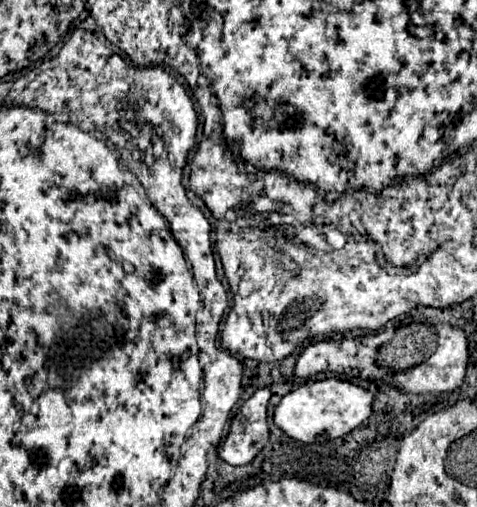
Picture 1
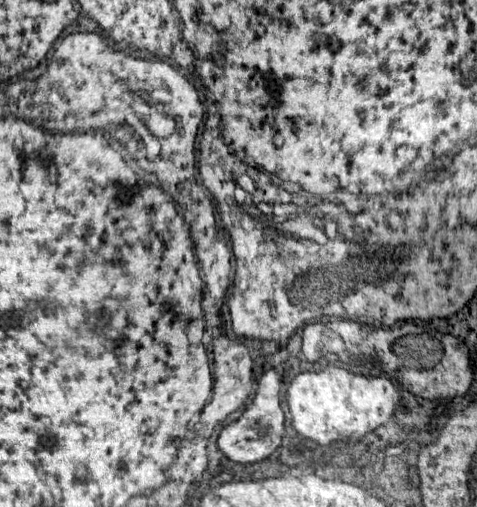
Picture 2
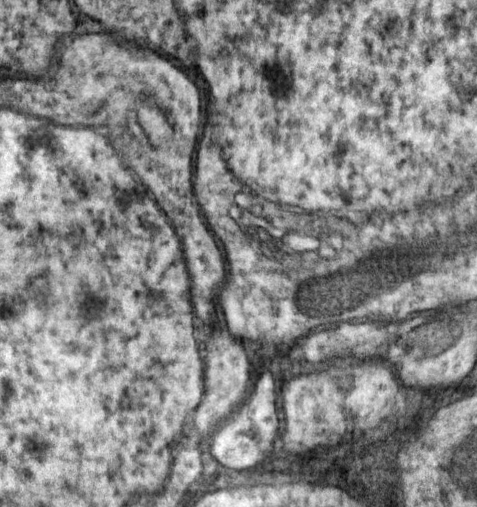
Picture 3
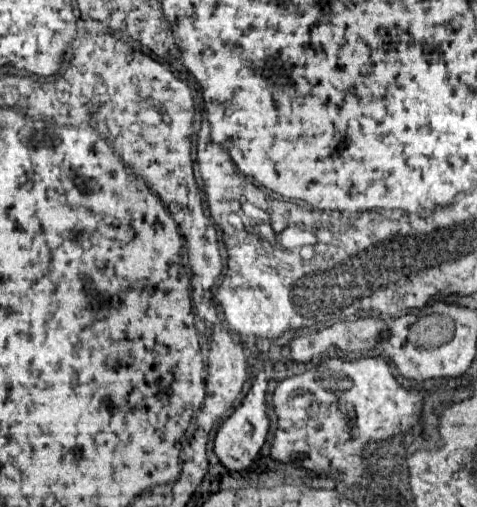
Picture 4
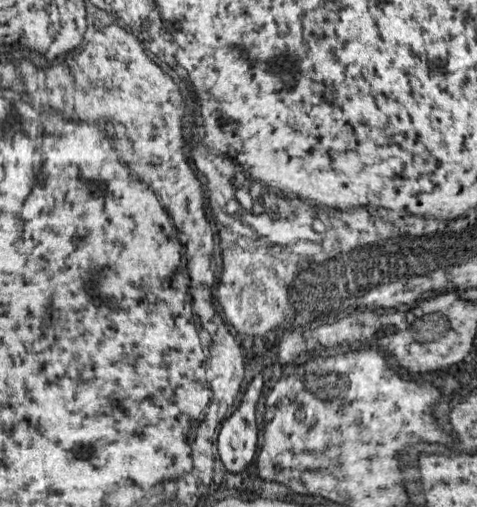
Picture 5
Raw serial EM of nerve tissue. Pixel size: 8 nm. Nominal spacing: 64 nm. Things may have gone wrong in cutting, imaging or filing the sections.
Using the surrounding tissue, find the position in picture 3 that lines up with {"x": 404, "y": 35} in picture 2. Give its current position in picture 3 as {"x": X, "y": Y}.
{"x": 406, "y": 45}

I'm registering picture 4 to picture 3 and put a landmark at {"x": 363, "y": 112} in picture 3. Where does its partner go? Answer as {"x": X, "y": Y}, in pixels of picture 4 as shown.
{"x": 365, "y": 112}

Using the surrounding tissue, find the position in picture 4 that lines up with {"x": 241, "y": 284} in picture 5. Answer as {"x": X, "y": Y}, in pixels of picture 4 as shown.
{"x": 242, "y": 283}

